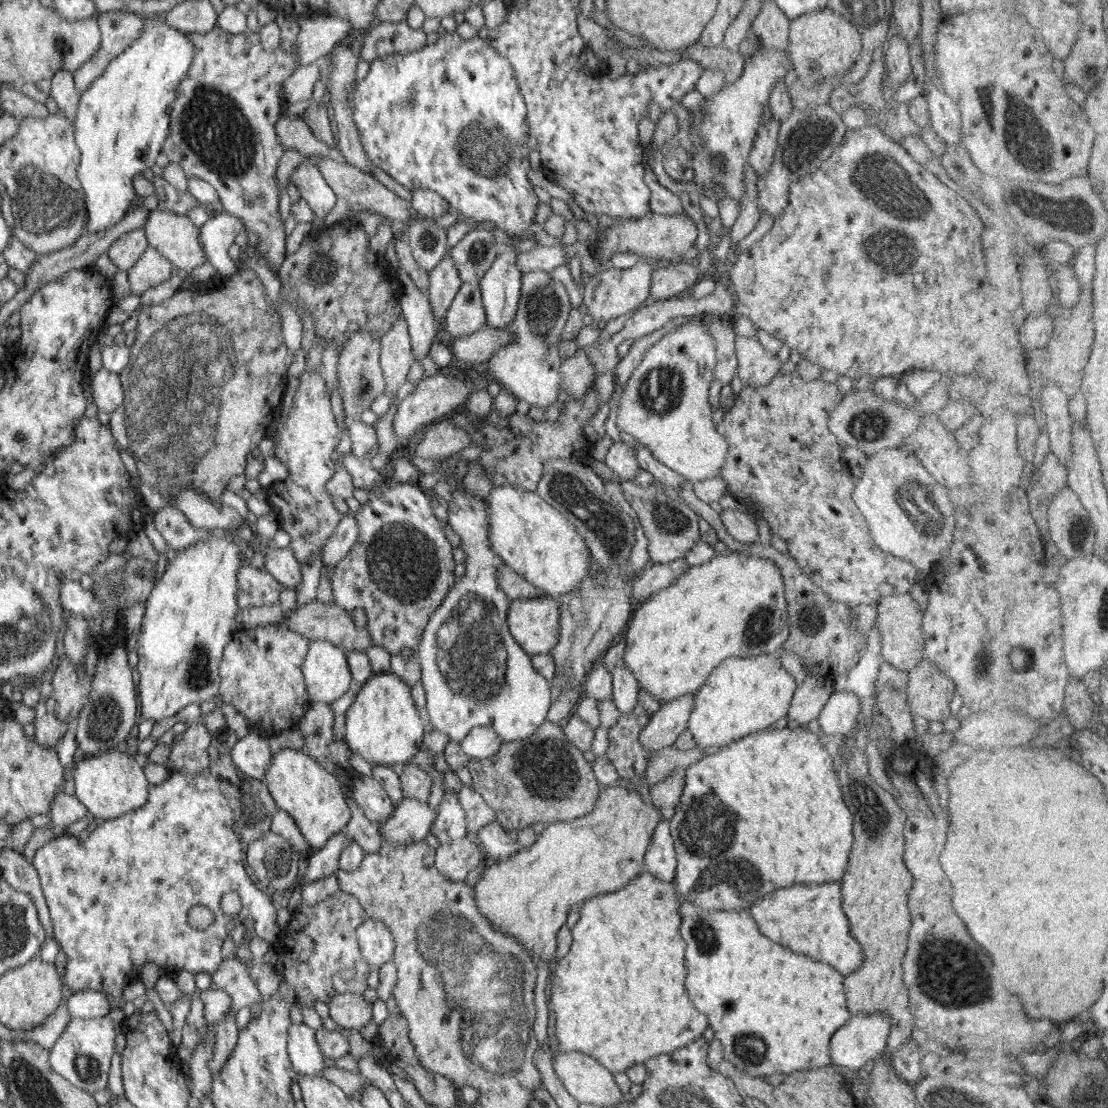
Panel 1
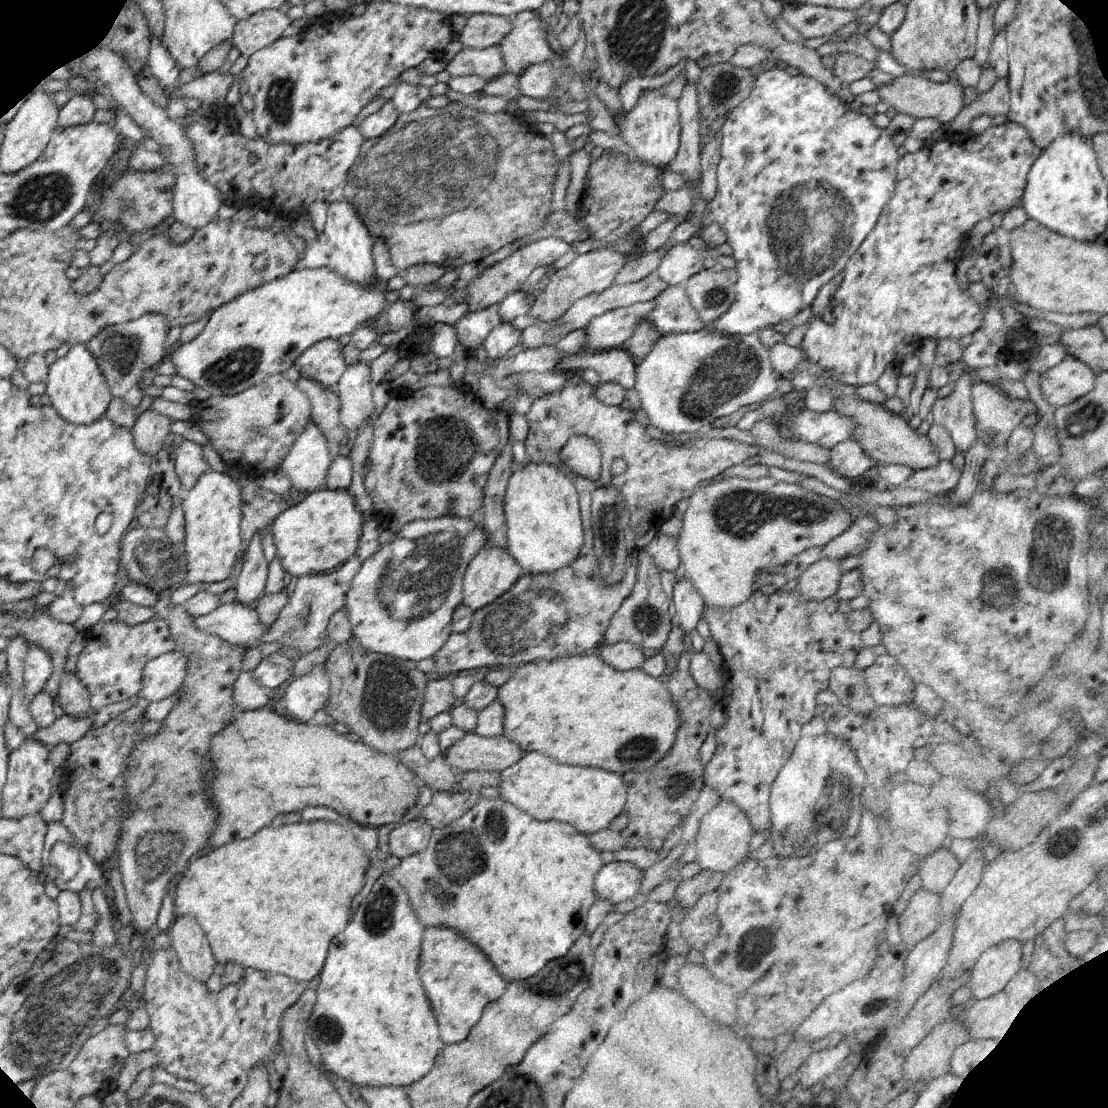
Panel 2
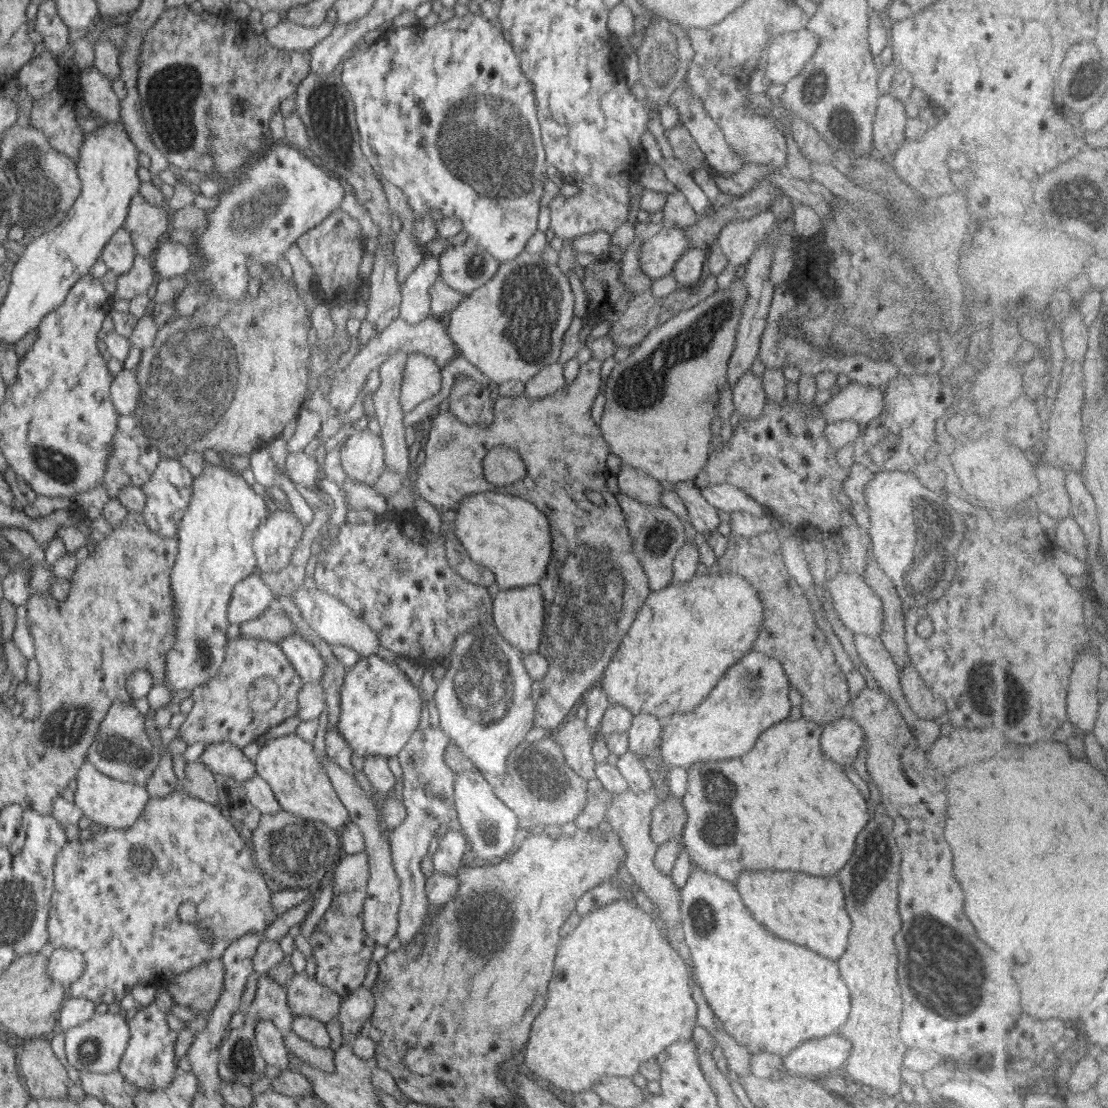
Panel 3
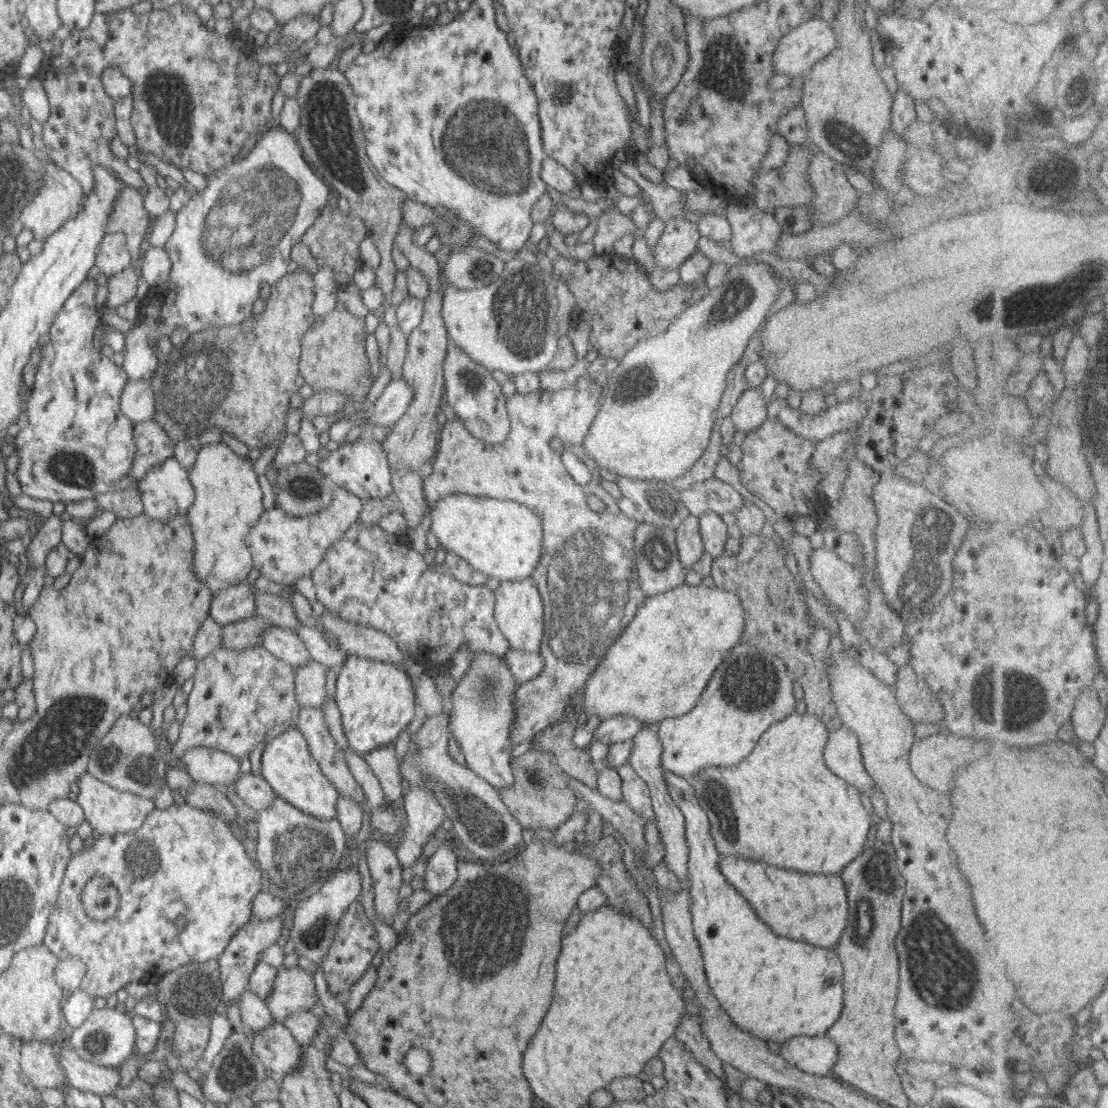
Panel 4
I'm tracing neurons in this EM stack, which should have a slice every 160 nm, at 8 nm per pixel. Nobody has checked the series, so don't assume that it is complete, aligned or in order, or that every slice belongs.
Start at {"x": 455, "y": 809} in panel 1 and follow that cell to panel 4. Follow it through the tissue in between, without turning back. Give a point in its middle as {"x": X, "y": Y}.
{"x": 440, "y": 872}

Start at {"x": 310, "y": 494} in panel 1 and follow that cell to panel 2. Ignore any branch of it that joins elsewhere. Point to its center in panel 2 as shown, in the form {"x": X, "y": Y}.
{"x": 504, "y": 277}

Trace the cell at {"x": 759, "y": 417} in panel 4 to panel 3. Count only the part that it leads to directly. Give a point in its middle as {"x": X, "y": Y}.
{"x": 748, "y": 394}

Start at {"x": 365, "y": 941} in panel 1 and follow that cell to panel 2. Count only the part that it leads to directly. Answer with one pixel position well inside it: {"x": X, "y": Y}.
{"x": 163, "y": 676}

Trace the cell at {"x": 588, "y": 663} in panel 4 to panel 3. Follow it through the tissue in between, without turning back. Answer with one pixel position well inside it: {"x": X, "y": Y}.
{"x": 594, "y": 588}

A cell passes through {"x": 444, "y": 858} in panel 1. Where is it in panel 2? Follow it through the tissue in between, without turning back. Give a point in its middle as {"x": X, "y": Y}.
{"x": 247, "y": 693}

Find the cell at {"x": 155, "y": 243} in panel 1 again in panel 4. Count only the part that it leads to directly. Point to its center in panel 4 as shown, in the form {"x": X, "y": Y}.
{"x": 128, "y": 216}

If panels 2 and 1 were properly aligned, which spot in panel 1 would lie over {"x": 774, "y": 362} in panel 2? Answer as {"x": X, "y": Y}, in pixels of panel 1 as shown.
{"x": 562, "y": 262}

